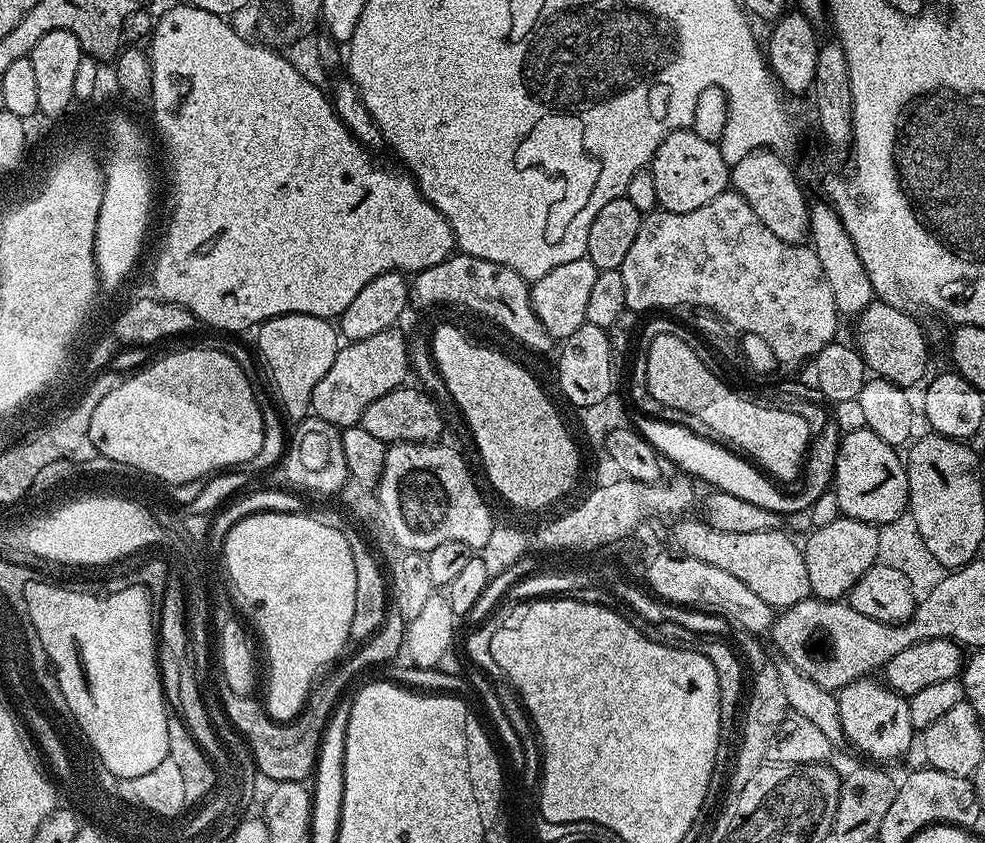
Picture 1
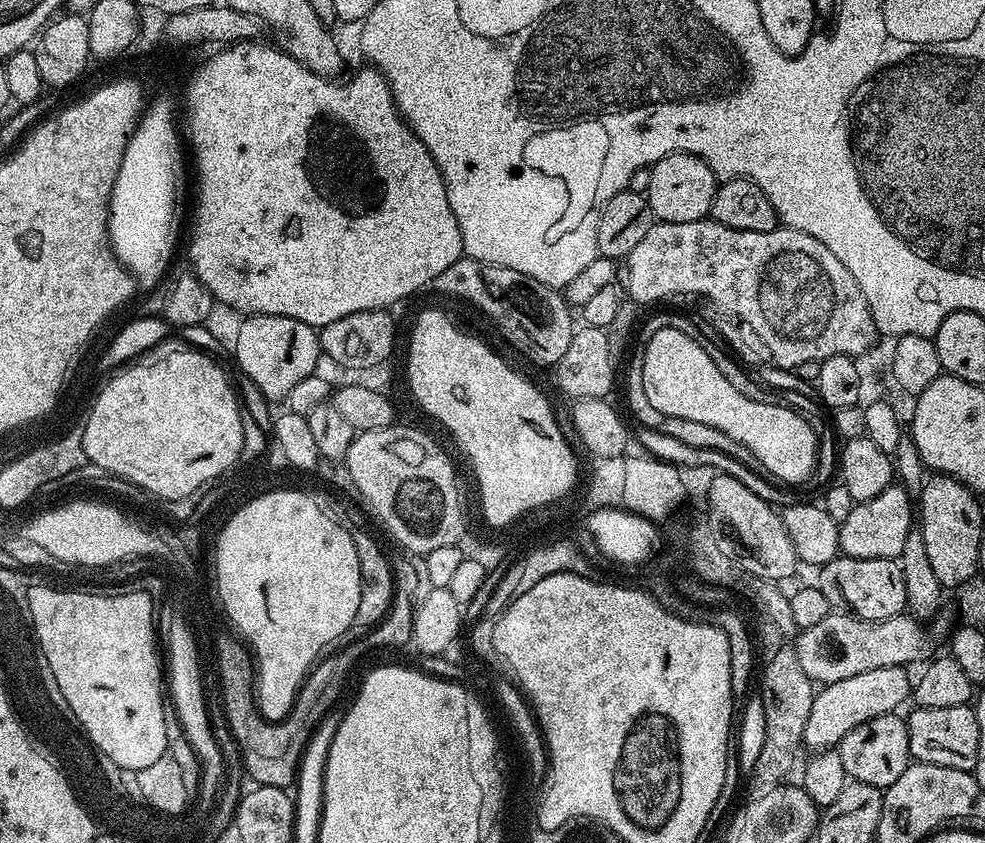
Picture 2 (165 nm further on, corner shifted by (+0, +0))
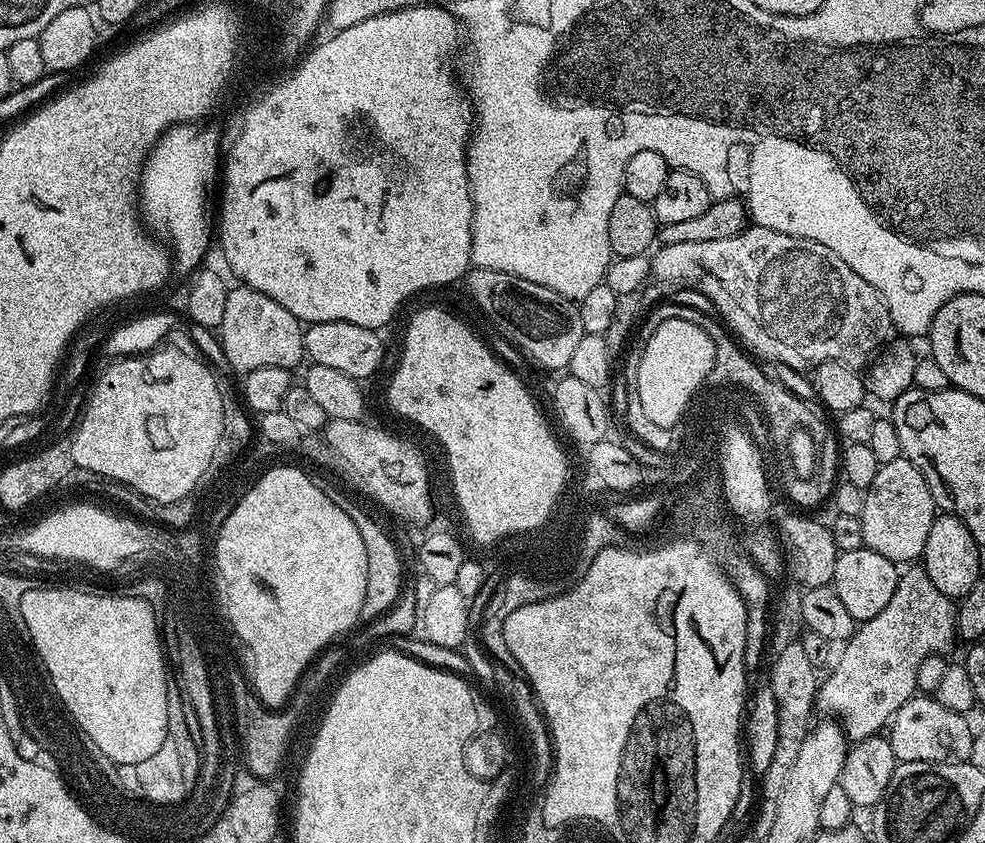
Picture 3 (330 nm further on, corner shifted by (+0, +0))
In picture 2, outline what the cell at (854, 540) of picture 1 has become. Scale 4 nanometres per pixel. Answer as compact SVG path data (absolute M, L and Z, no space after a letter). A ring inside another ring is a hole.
M891 484L877 498L855 503L849 517L839 525L839 544L843 555L854 558L897 559L909 537L909 530L914 527L914 502L901 485Z

